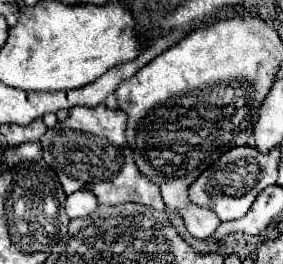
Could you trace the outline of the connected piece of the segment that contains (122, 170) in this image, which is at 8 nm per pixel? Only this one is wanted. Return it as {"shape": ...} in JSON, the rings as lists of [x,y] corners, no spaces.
{"shape":[[[103,105],[95,109],[75,107],[69,109],[69,117],[55,127],[51,127],[41,137],[43,161],[57,173],[65,193],[75,191],[93,191],[101,205],[119,205],[119,203],[141,203],[155,209],[165,209],[165,203],[159,195],[159,187],[151,183],[135,167],[131,149],[125,143],[125,115],[123,111],[109,111]]]}

